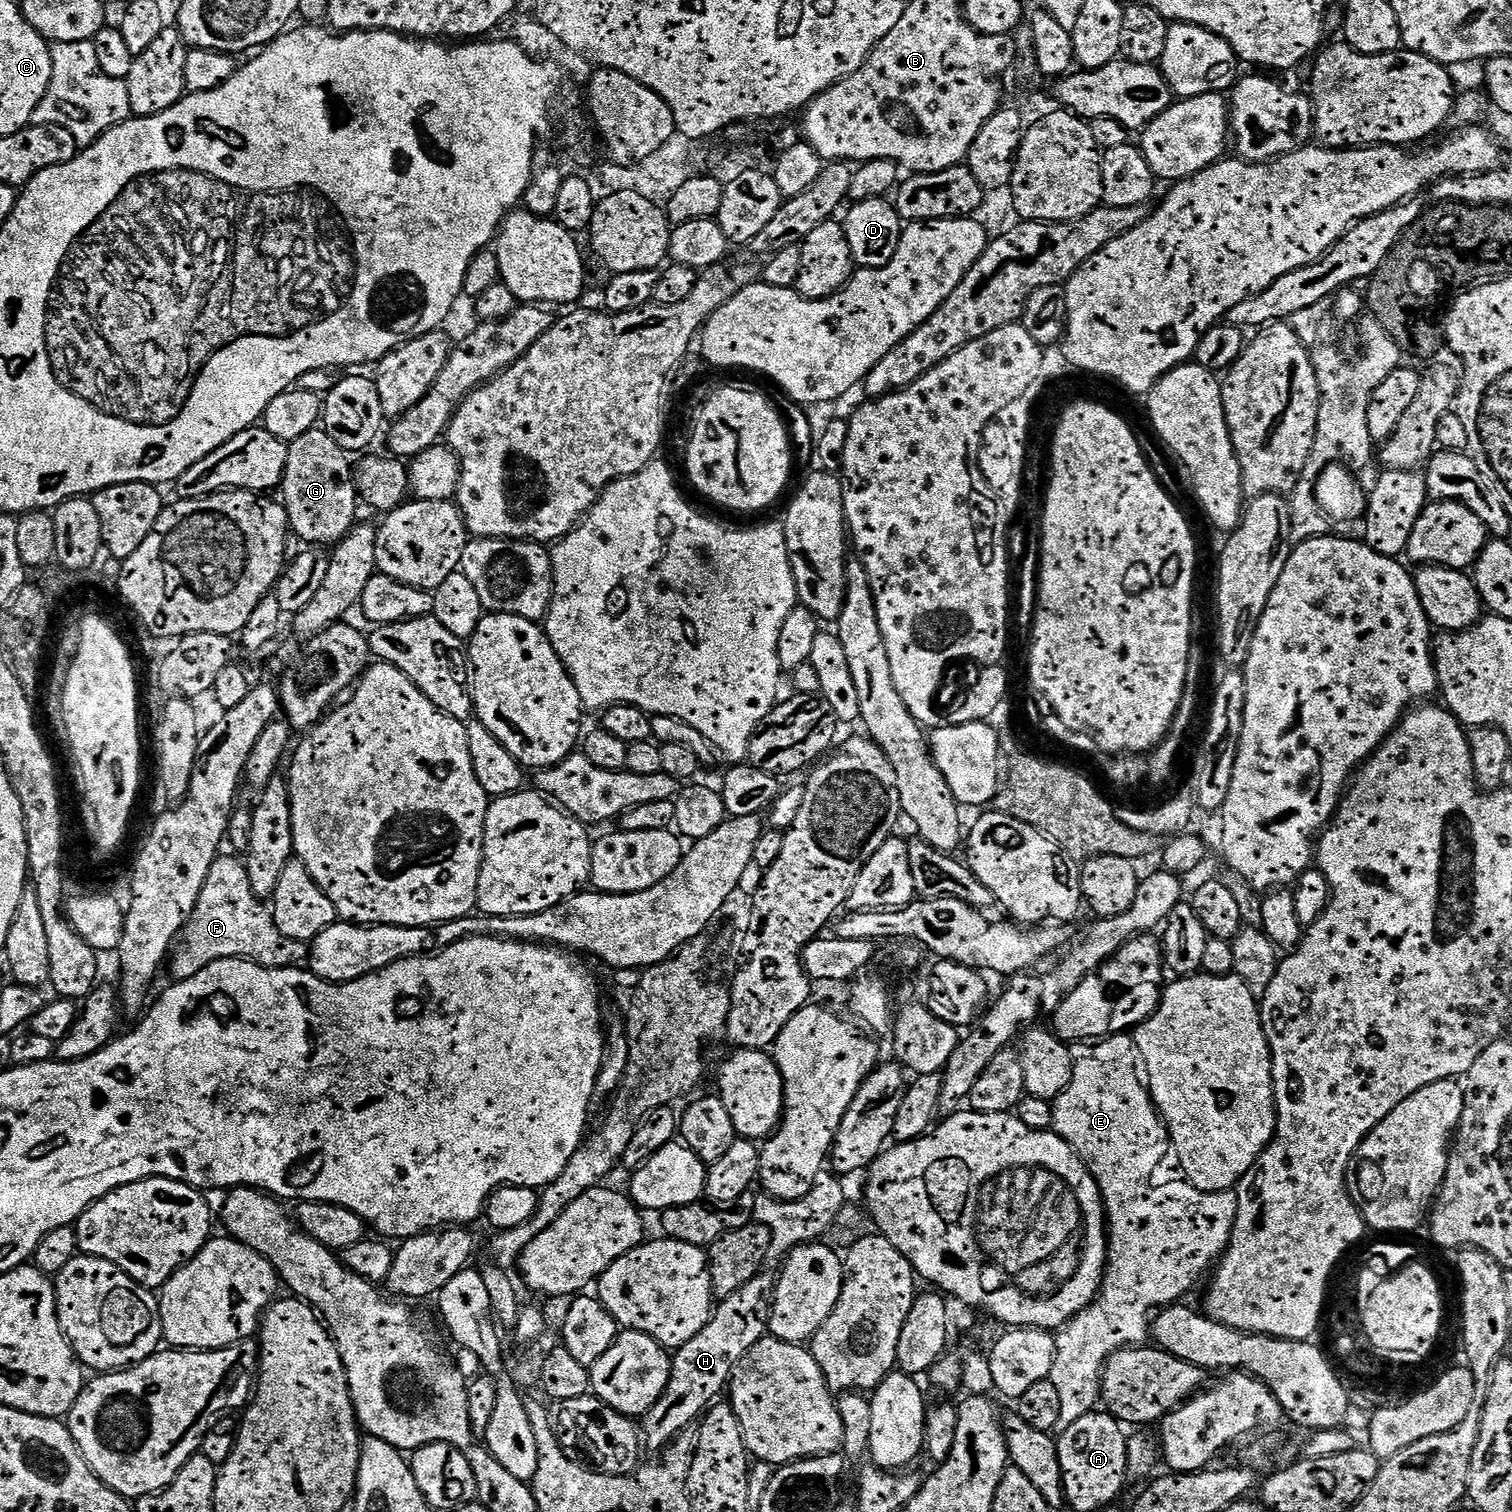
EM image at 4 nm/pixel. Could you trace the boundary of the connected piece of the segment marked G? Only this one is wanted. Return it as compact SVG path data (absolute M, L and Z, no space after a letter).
M317 426L302 438L291 441L288 444L288 457L286 458L286 470L282 485L282 503L288 512L288 527L300 540L305 540L308 546L324 546L330 544L336 546L352 531L357 523L356 502L358 493L354 479L354 464L351 464L349 453L341 449L334 439L325 432L323 427Z

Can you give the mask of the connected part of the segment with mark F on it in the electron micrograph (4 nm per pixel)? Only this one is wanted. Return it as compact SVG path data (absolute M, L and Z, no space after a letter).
M265 903L260 906L260 914L244 914L244 916L238 912L234 904L196 904L180 938L168 960L172 976L170 978L177 983L196 977L206 966L220 960L246 959L264 968L289 968L303 965L310 956L310 946L307 941L287 939L281 934L273 920L271 909Z

